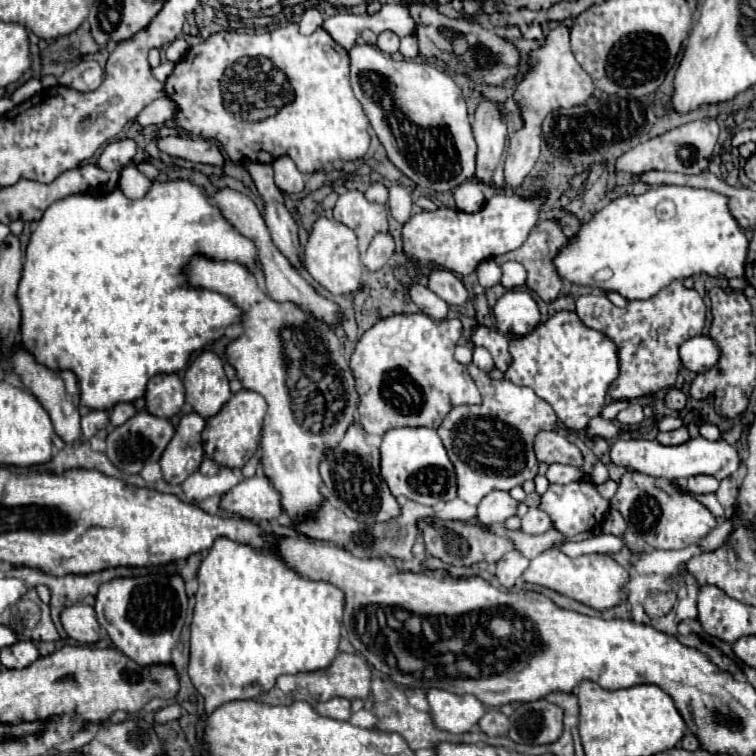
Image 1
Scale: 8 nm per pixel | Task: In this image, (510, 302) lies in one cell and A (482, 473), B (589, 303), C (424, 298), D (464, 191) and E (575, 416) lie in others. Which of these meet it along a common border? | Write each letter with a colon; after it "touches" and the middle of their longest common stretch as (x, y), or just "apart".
A: apart
B: apart
C: apart
D: apart
E: touches (525, 334)

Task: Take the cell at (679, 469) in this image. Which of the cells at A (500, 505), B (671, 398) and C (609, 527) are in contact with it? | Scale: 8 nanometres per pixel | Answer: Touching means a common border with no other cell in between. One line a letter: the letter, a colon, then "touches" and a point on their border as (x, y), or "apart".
A: apart
B: apart
C: apart

